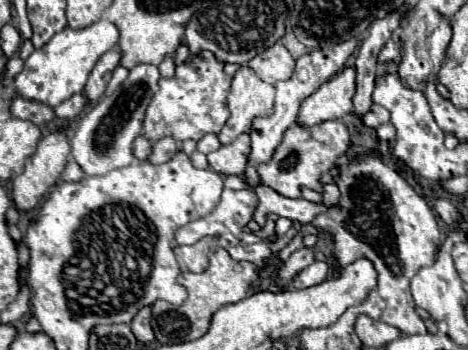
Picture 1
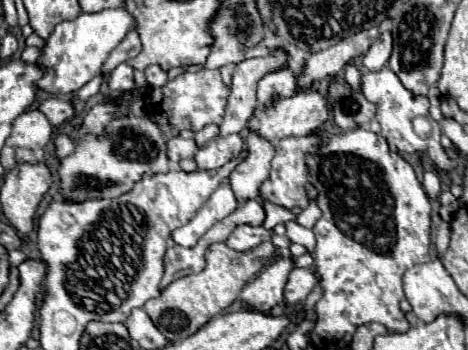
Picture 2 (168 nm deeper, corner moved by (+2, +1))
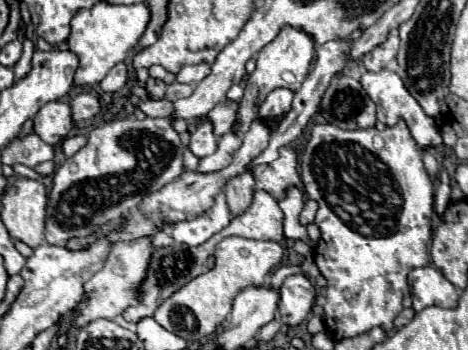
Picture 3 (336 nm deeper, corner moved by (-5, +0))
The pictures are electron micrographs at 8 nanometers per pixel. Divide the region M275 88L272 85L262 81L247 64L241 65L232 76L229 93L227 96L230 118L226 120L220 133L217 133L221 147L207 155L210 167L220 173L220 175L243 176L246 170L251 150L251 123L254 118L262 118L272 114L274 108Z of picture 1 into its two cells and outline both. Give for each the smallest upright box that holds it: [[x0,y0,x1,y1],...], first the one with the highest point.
[[217,65,275,145],[207,134,251,176]]

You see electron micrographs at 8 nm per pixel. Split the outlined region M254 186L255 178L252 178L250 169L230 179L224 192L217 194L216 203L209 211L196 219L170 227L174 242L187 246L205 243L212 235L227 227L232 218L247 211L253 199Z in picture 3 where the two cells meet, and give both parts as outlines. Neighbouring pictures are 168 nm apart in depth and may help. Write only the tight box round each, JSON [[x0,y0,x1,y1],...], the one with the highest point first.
[[224,169,255,218],[170,192,232,246]]

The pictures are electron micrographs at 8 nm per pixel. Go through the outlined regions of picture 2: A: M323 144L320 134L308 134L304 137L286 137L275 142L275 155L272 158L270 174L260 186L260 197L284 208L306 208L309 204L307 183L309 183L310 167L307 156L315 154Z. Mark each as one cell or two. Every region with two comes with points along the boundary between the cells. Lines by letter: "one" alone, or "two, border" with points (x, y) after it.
A: one

